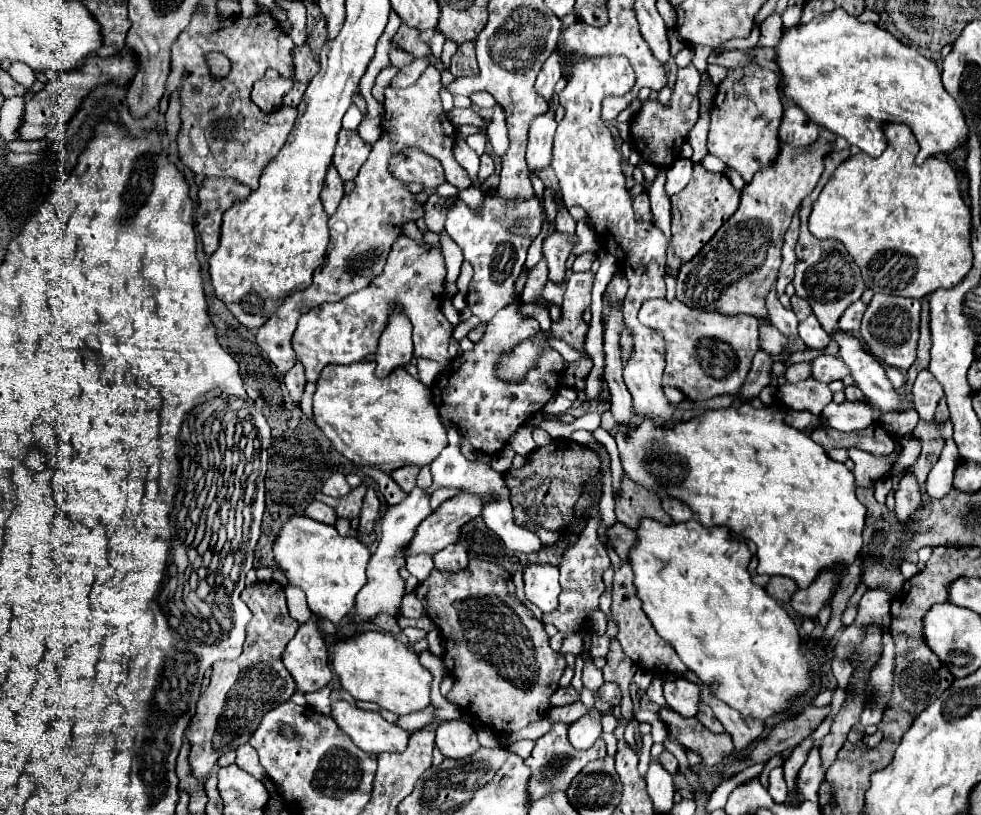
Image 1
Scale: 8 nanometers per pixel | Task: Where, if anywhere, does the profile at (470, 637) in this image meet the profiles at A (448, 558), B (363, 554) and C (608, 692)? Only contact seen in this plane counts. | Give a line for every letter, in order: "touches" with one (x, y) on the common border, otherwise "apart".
A: touches (453, 572)
B: apart
C: apart

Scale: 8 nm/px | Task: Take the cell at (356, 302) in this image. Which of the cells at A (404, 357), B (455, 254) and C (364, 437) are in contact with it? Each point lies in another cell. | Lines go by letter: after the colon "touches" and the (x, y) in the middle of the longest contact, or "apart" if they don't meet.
A: touches (411, 331)
B: touches (444, 264)
C: touches (337, 364)

